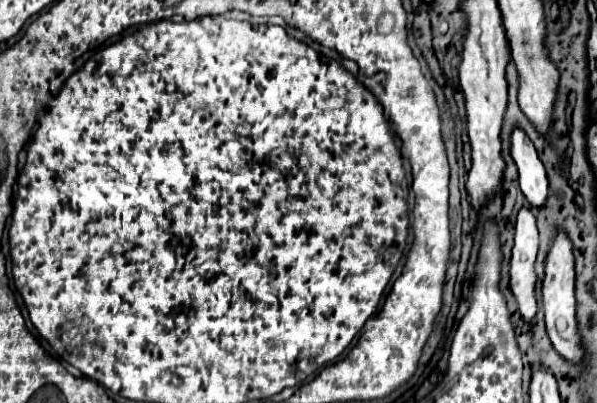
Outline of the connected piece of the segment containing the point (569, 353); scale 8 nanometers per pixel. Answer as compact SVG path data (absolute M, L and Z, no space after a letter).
M557 229L551 249L547 253L541 293L543 293L547 335L553 347L563 359L577 363L581 357L581 351L579 351L579 333L577 333L577 323L575 323L575 257L571 249L571 239L567 237L567 233L563 233L563 229Z

